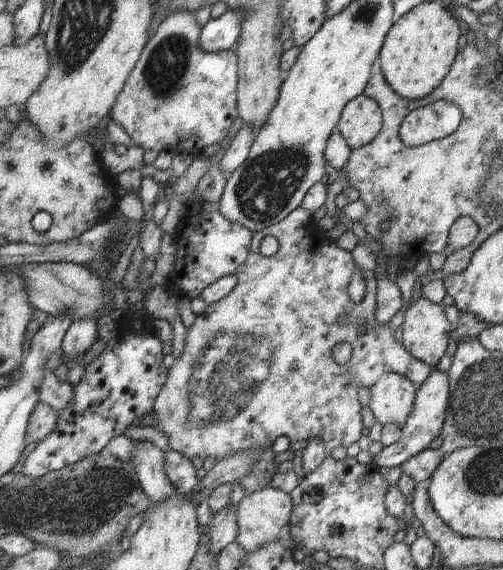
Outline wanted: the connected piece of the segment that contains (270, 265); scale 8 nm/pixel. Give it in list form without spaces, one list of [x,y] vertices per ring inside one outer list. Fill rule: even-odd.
[[[298,206],[289,216],[286,216],[281,222],[265,228],[259,232],[253,234],[253,240],[251,240],[251,246],[249,248],[249,256],[247,260],[237,267],[235,272],[235,278],[238,278],[235,288],[225,295],[225,298],[221,298],[219,302],[209,304],[205,307],[202,314],[197,316],[194,324],[191,328],[188,328],[187,335],[185,338],[184,349],[179,356],[179,358],[174,360],[171,367],[168,368],[167,380],[163,388],[159,391],[157,398],[155,399],[155,404],[153,404],[153,418],[155,418],[155,428],[159,432],[163,432],[167,438],[169,438],[169,448],[173,451],[179,452],[187,458],[200,457],[200,458],[211,458],[212,460],[221,462],[223,458],[227,456],[235,456],[237,452],[243,454],[243,452],[251,452],[251,448],[259,448],[263,450],[263,456],[255,458],[251,470],[247,472],[248,475],[257,476],[259,474],[265,474],[266,471],[271,471],[275,474],[275,467],[277,466],[276,458],[277,455],[273,452],[271,448],[273,442],[279,436],[285,436],[289,438],[290,444],[289,449],[293,452],[299,450],[305,450],[307,444],[313,440],[313,438],[319,438],[325,446],[325,450],[331,454],[333,448],[338,448],[343,446],[348,448],[353,444],[353,442],[359,442],[361,433],[364,428],[364,423],[362,422],[362,409],[364,408],[359,404],[359,398],[357,392],[359,388],[373,388],[373,384],[383,376],[383,373],[397,373],[401,376],[408,378],[417,388],[427,380],[427,376],[431,374],[434,366],[427,366],[425,362],[419,362],[415,360],[405,348],[403,348],[402,342],[395,339],[394,330],[389,324],[379,324],[377,318],[375,318],[376,309],[376,292],[377,292],[377,281],[375,280],[374,271],[367,271],[357,267],[354,262],[352,253],[349,251],[339,248],[336,242],[329,240],[327,237],[323,236],[324,231],[318,226],[318,218],[313,217],[303,206]],[[265,236],[275,236],[279,242],[278,251],[269,256],[262,256],[259,251],[261,240]],[[359,270],[363,274],[363,280],[365,280],[365,296],[359,300],[359,302],[353,302],[347,294],[347,286],[351,282],[351,276],[353,272]],[[344,315],[348,316],[348,320],[345,323],[340,323],[339,318]],[[360,321],[365,326],[365,334],[359,332],[357,322]],[[336,344],[349,344],[352,346],[351,359],[345,364],[338,364],[333,360],[333,348]]]

